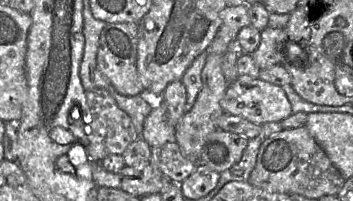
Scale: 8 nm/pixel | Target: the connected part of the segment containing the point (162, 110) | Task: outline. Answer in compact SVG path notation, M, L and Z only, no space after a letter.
M148 92L140 94L152 106L152 110L144 121L144 128L141 134L152 148L156 148L175 141L176 126L170 124L168 114L162 96L156 97Z

